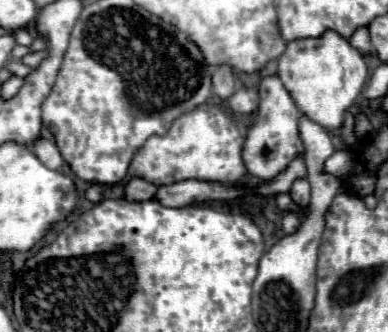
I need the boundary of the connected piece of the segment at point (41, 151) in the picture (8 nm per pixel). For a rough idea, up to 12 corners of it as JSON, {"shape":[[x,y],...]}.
{"shape":[[37,140],[33,152],[47,168],[65,162],[53,140]]}

